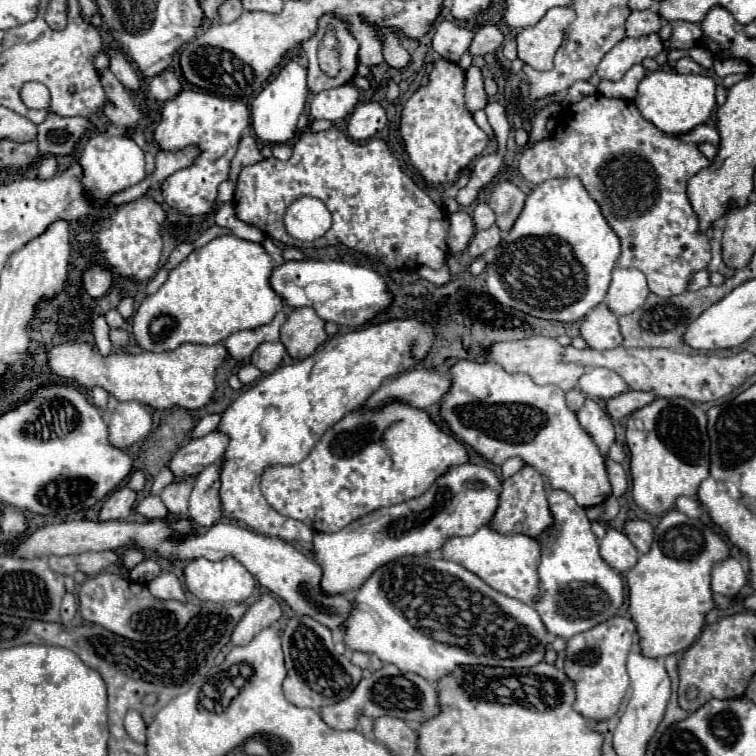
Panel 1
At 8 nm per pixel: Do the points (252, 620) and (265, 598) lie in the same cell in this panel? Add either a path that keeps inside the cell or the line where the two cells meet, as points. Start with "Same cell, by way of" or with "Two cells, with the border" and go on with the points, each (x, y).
Same cell, by way of (258, 611)

